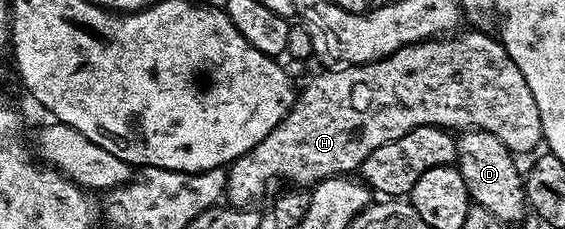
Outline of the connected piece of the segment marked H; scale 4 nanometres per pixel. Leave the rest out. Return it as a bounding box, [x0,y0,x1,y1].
[224,30,542,208]

